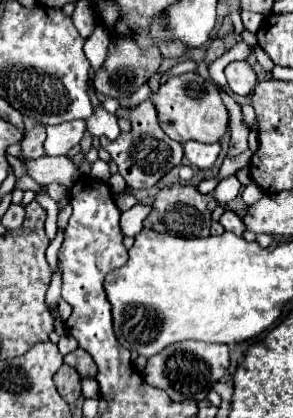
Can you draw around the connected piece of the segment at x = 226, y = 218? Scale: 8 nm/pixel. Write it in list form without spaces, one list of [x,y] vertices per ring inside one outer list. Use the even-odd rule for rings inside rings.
[[[226,210],[226,212],[222,214],[220,224],[222,224],[228,232],[234,232],[234,234],[238,234],[238,236],[242,236],[242,232],[244,232],[244,222],[242,222],[242,218],[240,218],[236,212],[232,212],[232,210]]]

